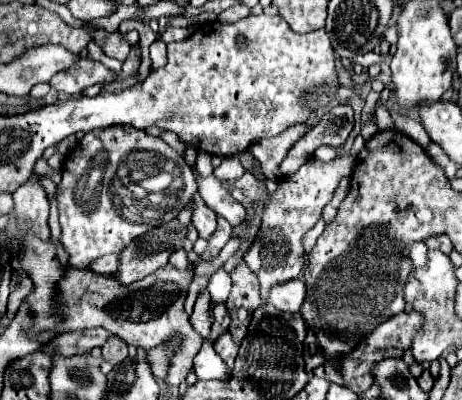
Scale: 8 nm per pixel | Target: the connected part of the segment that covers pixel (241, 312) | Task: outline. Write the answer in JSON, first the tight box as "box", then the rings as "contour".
{"box":[226,261,262,343],"contour":[[[244,261],[232,271],[232,283],[234,283],[232,293],[226,301],[226,309],[232,317],[228,331],[232,339],[240,343],[248,331],[250,315],[254,315],[254,311],[262,305],[262,299],[260,299],[258,277],[250,273]]]}

